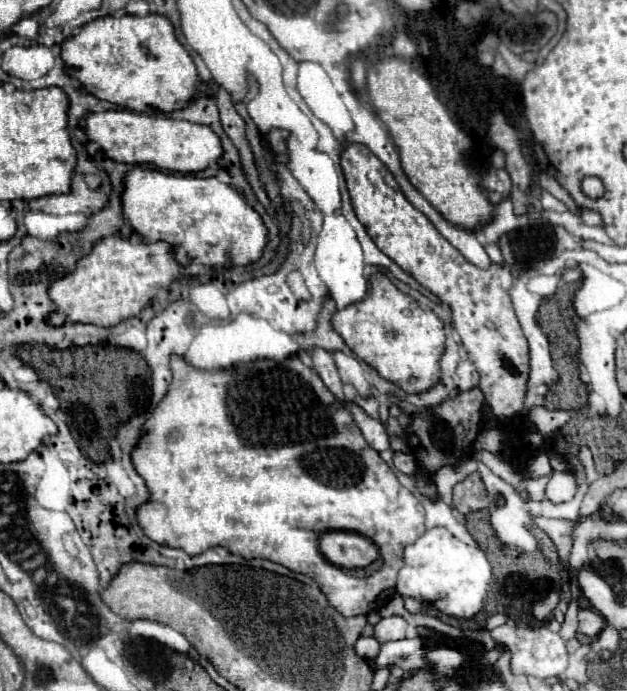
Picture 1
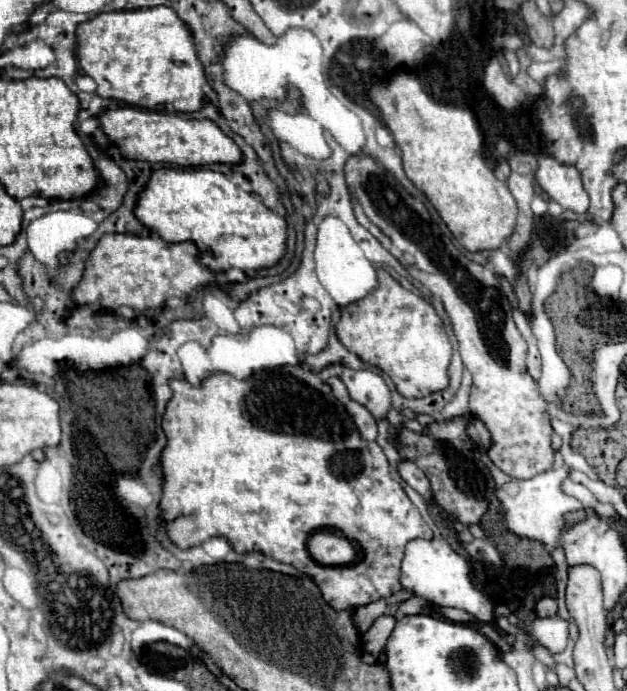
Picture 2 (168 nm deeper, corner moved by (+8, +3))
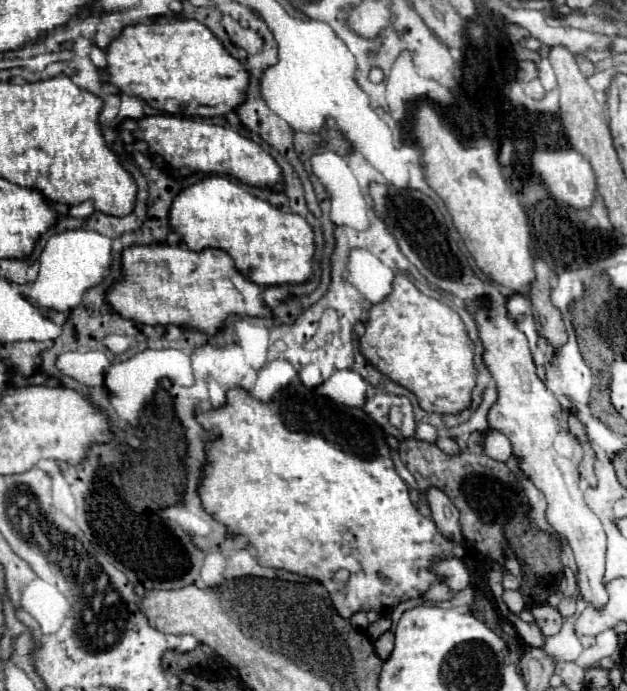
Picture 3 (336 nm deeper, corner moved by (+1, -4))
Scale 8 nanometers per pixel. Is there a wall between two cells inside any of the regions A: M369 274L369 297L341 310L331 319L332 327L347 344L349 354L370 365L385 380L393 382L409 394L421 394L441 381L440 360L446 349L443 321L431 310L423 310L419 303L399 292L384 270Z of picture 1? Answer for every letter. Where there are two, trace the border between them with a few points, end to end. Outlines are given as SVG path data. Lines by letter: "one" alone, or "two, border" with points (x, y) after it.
A: one

